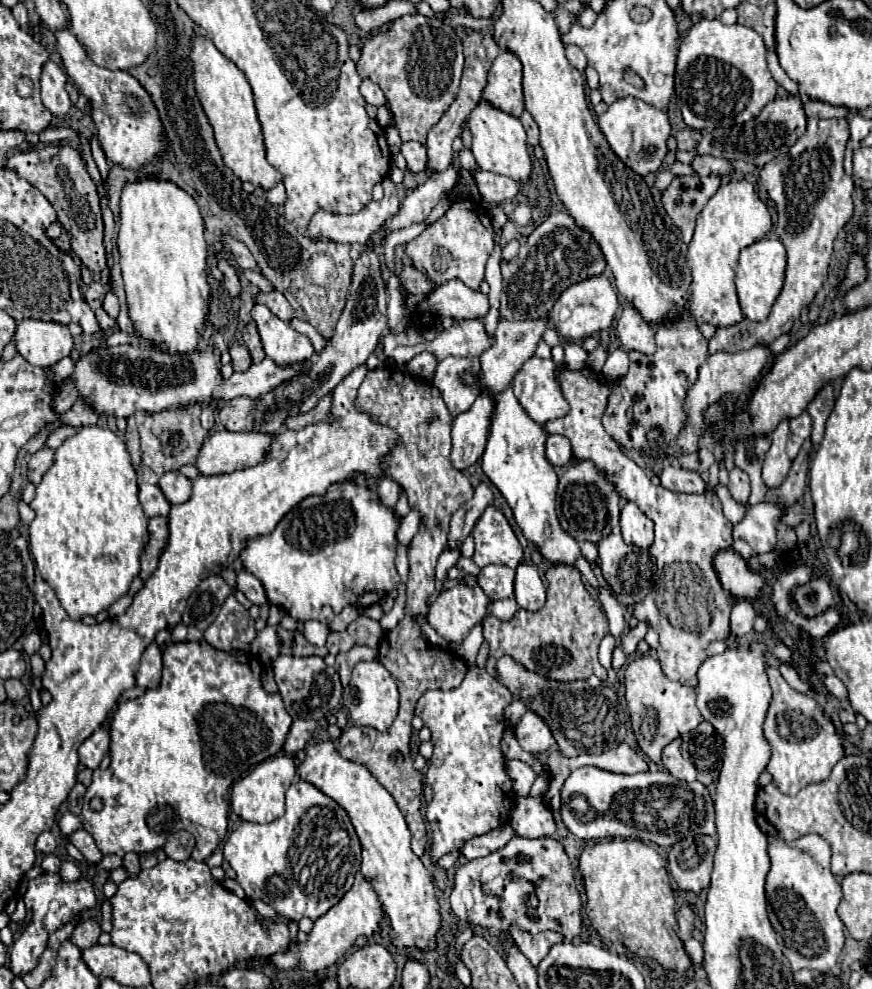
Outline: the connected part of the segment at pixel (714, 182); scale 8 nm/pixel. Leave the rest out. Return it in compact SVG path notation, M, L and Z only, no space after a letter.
M693 173L675 177L671 185L661 193L661 205L665 209L665 215L677 227L679 241L683 243L691 241L695 219L701 213L701 207L705 207L705 203L709 201L709 197L715 195L719 185L721 185L719 175L699 177L697 173Z

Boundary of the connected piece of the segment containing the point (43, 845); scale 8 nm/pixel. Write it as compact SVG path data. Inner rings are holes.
M49 831L41 833L41 835L37 837L35 849L41 851L41 853L45 853L45 855L47 855L47 853L53 853L53 851L55 851L55 837L53 837Z

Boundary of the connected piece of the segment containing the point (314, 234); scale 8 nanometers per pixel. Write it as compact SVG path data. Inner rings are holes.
M389 177L383 179L383 189L385 189L385 197L381 201L371 201L367 203L359 213L351 213L351 215L337 215L337 213L329 213L329 211L317 211L309 225L307 225L307 233L305 237L311 239L311 241L317 241L317 239L327 239L327 241L335 241L335 243L359 243L359 245L365 245L371 237L371 233L379 231L381 225L385 223L385 219L389 219L391 215L395 215L399 211L399 199L397 199L397 191L395 191L395 185L391 183Z

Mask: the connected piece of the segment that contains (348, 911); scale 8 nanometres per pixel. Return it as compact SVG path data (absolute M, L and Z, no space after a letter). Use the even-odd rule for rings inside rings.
M357 873L353 887L345 893L341 903L331 907L321 919L315 921L315 927L309 933L307 943L299 943L297 947L289 945L289 951L285 955L281 955L281 953L273 955L271 963L281 971L289 971L289 969L305 969L311 973L325 971L353 947L353 943L359 935L373 937L373 935L381 933L383 923L385 923L385 913L383 913L379 895L375 893L375 889L367 877Z

